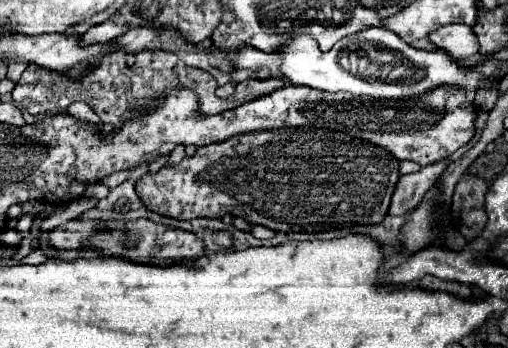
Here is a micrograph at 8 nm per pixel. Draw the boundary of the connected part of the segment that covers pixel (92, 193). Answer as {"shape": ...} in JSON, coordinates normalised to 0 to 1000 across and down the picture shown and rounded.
{"shape":[[[179,526],[179,532],[171,532],[167,537],[171,549],[163,555],[163,566],[167,572],[203,572],[203,566],[211,566],[211,555],[215,555],[215,543],[207,543],[207,532],[199,532],[199,526]]]}

